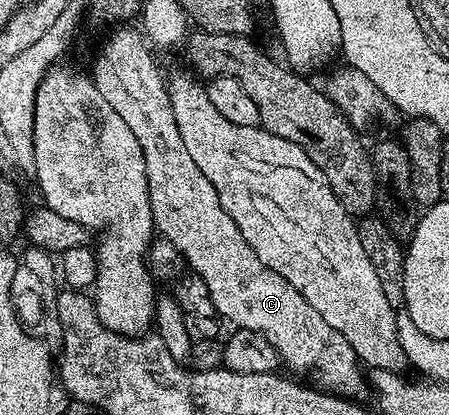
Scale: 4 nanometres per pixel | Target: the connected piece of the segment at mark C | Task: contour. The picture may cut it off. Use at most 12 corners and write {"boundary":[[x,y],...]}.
{"boundary":[[143,33],[90,71],[138,136],[155,233],[216,314],[360,396],[354,348],[242,240],[171,117]]}

